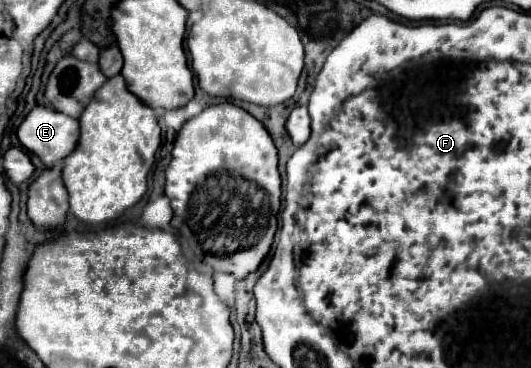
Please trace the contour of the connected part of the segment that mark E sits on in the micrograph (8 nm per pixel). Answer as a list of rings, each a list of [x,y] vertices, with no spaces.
[[[36,106],[18,128],[20,144],[36,154],[46,168],[68,158],[78,144],[78,120],[46,106]]]

